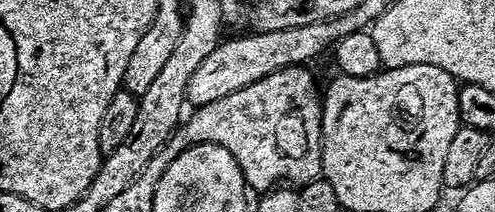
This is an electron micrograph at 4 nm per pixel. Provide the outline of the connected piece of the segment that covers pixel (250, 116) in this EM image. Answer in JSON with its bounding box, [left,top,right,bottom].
[153,65,322,192]

